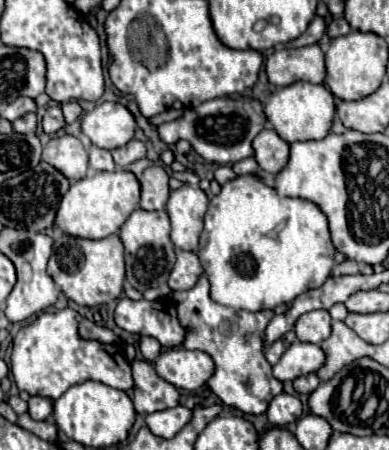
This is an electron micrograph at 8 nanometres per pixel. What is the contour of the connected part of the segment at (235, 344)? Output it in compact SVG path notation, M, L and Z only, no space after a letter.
M202 275L192 289L188 289L188 291L176 291L174 293L178 321L186 329L186 337L184 337L182 345L188 350L206 351L212 357L212 361L214 361L214 373L208 379L208 387L212 389L214 395L218 395L222 399L224 405L240 409L242 413L260 415L260 413L266 411L266 405L278 393L282 393L282 383L278 379L274 379L274 375L270 371L272 365L266 361L264 351L262 351L264 349L264 329L270 323L270 319L274 317L274 311L258 311L256 315L252 315L250 311L234 311L234 309L228 309L224 305L216 305L210 299L208 291L210 291L210 283Z

